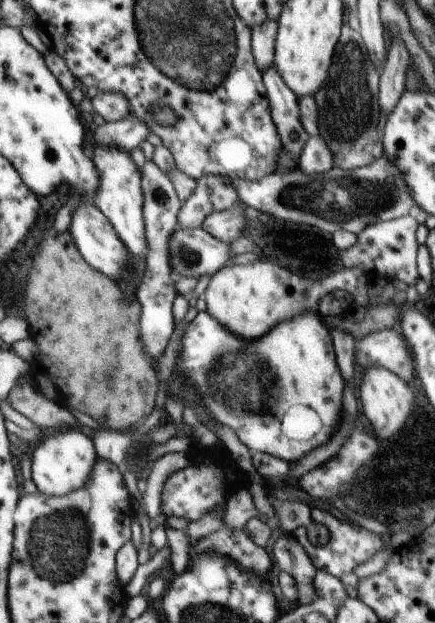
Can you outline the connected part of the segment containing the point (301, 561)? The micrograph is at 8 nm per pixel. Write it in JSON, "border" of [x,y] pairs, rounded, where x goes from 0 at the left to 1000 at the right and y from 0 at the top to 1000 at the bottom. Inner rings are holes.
{"border":[[[655,854],[628,873],[623,888],[646,917],[664,920],[680,929],[690,958],[685,971],[717,970],[731,960],[722,934],[731,910],[720,904],[694,870],[676,856]]]}

